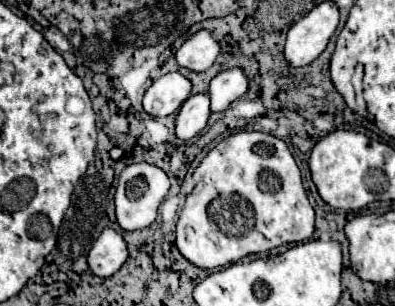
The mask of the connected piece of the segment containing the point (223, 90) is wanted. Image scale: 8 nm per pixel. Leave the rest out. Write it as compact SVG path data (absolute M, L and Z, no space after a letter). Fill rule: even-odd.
M232 67L218 73L210 81L210 101L212 111L224 111L232 101L242 97L248 91L248 77L242 67Z

